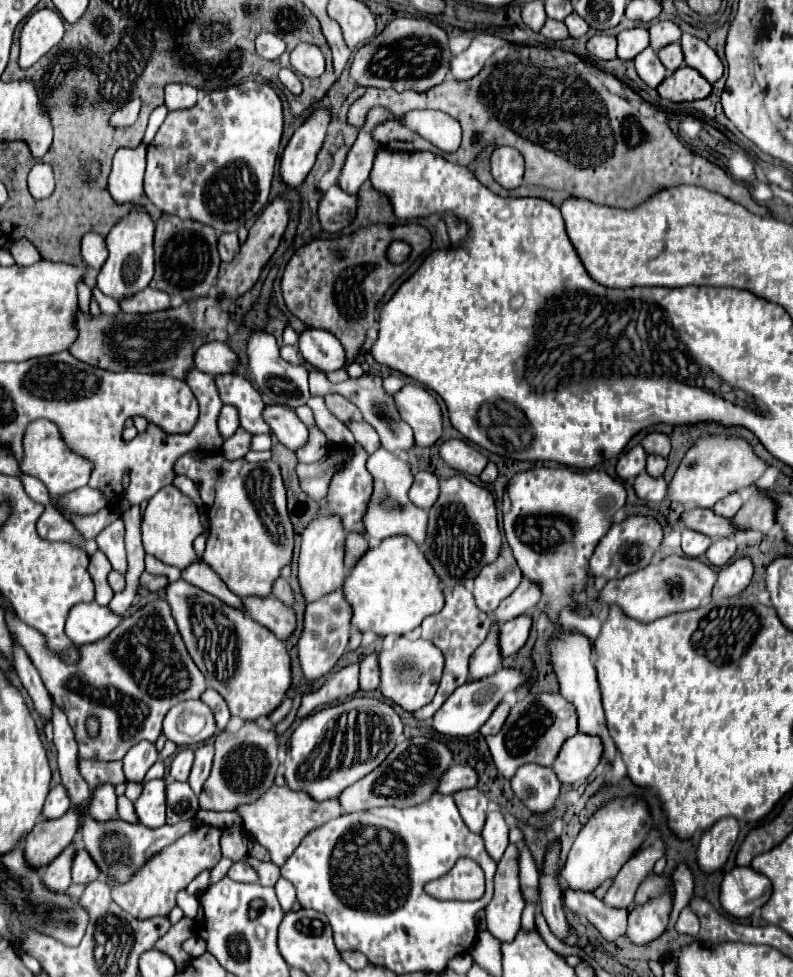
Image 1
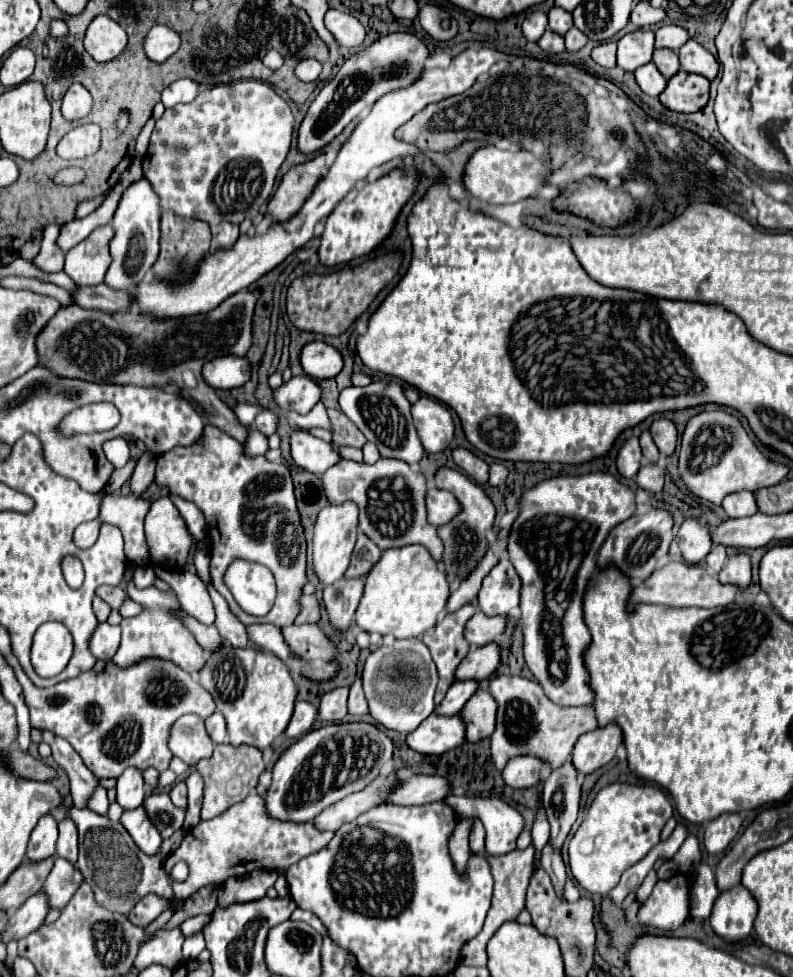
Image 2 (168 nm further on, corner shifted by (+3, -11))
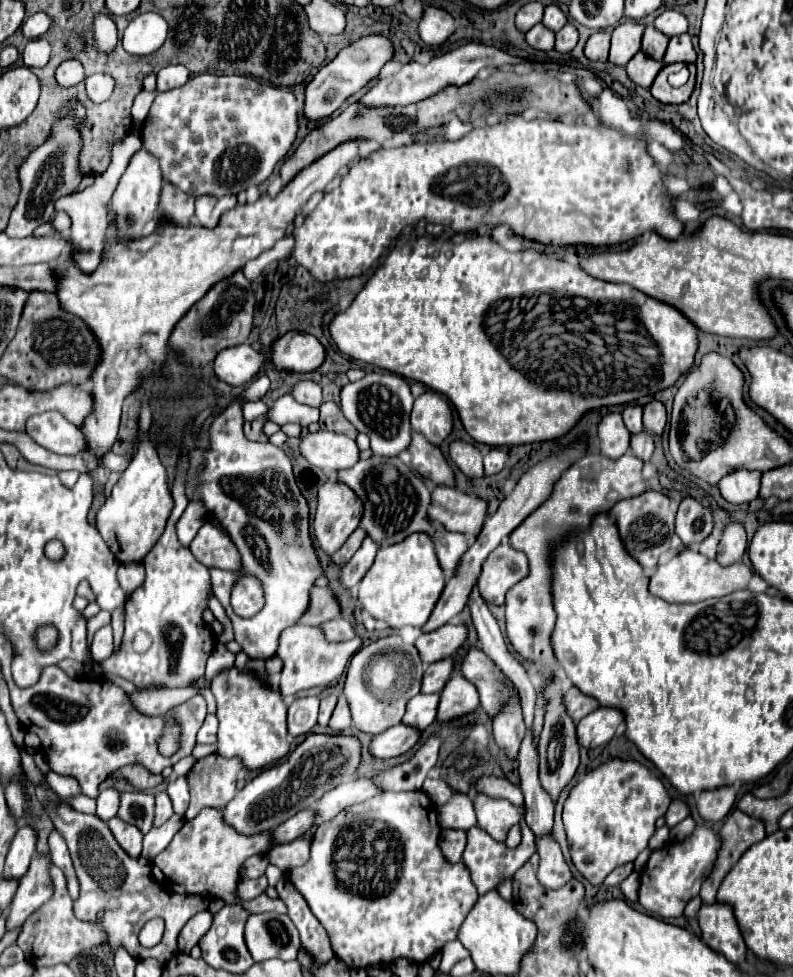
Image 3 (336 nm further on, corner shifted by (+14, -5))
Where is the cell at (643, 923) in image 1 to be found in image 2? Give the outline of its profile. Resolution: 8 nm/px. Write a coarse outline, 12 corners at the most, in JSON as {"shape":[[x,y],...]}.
{"shape":[[689,878],[659,880],[637,924],[677,930],[689,918]]}

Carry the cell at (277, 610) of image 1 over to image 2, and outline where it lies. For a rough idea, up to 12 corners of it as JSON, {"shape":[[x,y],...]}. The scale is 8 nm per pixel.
{"shape":[[315,624],[281,630],[293,658],[327,662],[333,642]]}

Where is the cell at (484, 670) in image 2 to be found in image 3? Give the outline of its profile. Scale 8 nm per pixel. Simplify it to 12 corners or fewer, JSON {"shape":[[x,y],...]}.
{"shape":[[452,658],[430,664],[422,694],[440,692],[452,674]]}

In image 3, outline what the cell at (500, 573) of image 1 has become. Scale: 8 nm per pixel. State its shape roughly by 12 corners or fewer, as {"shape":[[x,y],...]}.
{"shape":[[504,540],[484,562],[478,588],[486,602],[528,576],[524,552]]}

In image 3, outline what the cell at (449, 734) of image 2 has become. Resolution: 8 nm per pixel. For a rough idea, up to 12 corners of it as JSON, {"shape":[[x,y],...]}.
{"shape":[[396,724],[374,736],[368,752],[380,760],[408,752],[420,732]]}

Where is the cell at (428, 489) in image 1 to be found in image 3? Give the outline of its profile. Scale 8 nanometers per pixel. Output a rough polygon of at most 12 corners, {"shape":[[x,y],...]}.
{"shape":[[452,486],[432,490],[428,514],[478,536],[488,502]]}

